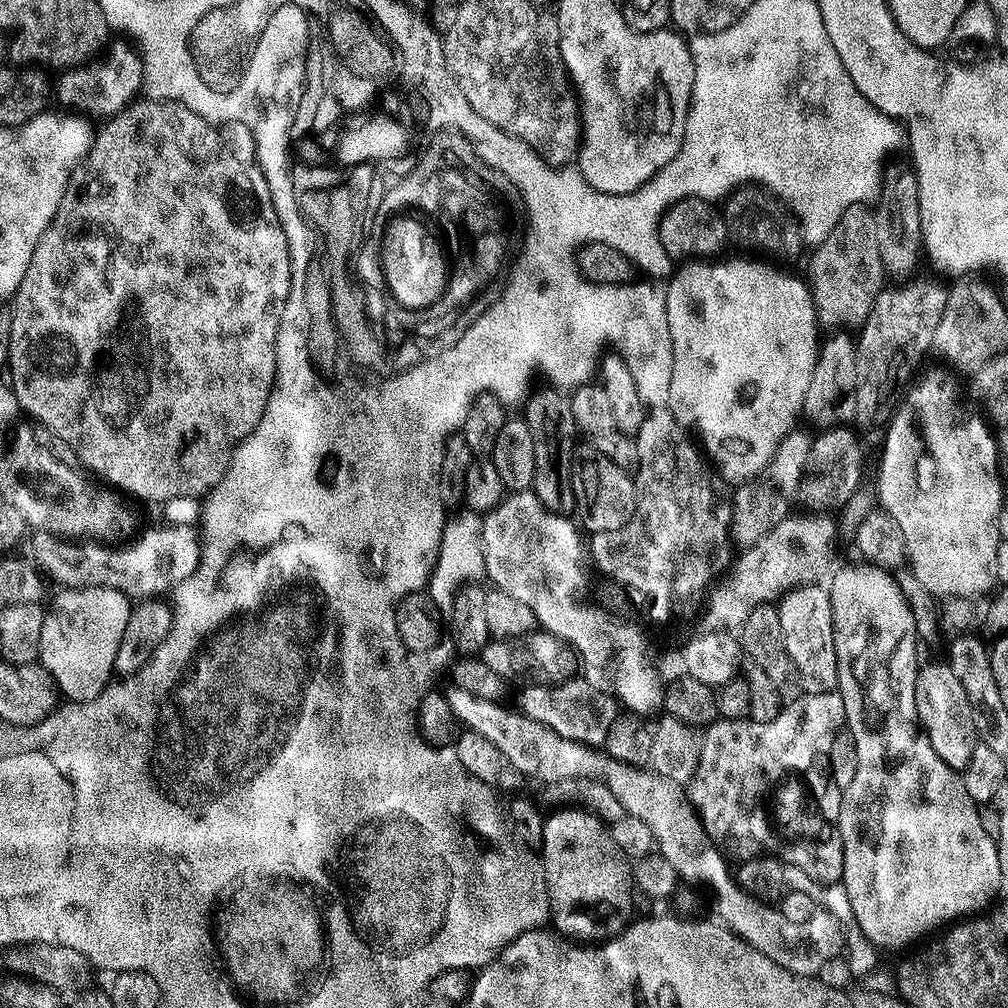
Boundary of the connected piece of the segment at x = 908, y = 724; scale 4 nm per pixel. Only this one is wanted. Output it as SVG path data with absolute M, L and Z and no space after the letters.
M861 562L862 564L848 564L840 568L836 573L833 571L832 584L827 585L830 606L832 607L832 633L834 634L834 650L836 651L836 665L838 666L838 678L836 679L838 691L844 703L844 718L847 731L854 734L854 742L858 746L858 770L854 774L854 782L842 789L839 797L840 815L838 827L842 838L842 850L844 851L844 879L842 881L846 894L850 898L850 906L853 916L858 920L866 938L877 949L904 948L915 940L923 941L927 932L935 933L961 918L980 914L989 907L988 903L995 898L1000 887L1000 859L996 849L997 841L986 830L982 830L982 822L978 822L980 808L966 794L966 786L961 773L955 768L946 766L938 754L934 754L934 746L930 746L928 736L923 732L919 720L916 718L914 706L914 686L916 685L916 646L918 639L910 606L904 600L903 592L895 581L893 573L873 563Z

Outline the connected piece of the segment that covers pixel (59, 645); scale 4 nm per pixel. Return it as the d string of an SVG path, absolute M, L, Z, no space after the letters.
M113 588L60 590L44 614L39 663L56 680L57 689L69 701L92 700L110 682L118 642L126 630L129 597Z

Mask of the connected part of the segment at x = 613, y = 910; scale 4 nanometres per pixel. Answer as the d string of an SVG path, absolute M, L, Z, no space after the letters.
M583 810L552 813L544 822L542 849L542 875L548 886L551 923L556 923L555 931L561 937L569 936L564 938L572 942L611 940L633 919L634 881L629 857L612 841L611 831L599 817Z

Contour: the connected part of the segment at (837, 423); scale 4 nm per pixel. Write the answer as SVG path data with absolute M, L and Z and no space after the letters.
M834 334L831 336L834 337L826 341L825 344L823 341L823 343L819 345L818 351L816 353L816 361L814 362L814 370L810 374L810 386L806 386L806 398L804 399L804 406L802 409L803 419L806 418L810 423L817 424L817 426L820 427L820 430L831 430L841 426L848 426L851 425L856 418L856 346L851 339L848 341L847 338L844 337L847 335Z

